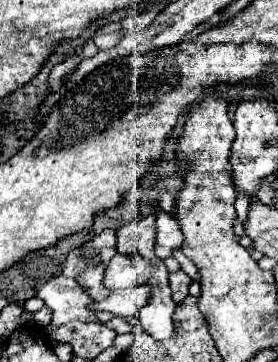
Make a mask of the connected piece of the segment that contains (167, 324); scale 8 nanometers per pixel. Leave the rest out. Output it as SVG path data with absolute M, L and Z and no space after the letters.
M155 262L155 270L157 272L153 272L153 278L149 278L149 284L153 286L153 298L149 298L147 306L139 310L139 320L143 330L155 340L167 340L175 330L173 312L177 304L171 300L167 268Z

